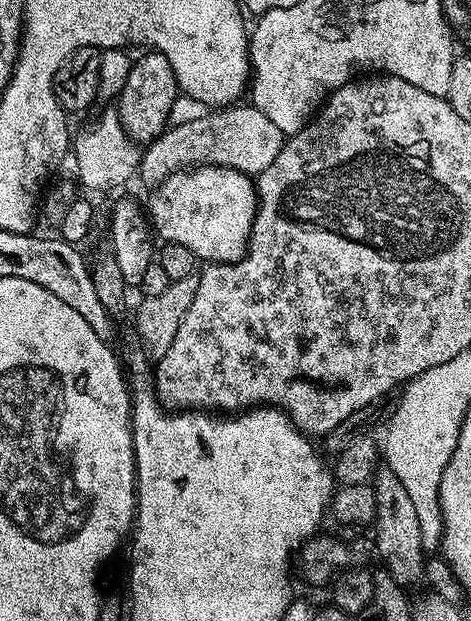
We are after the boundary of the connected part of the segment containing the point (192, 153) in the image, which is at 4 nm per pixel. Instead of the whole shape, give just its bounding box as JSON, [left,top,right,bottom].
[140,103,284,183]

